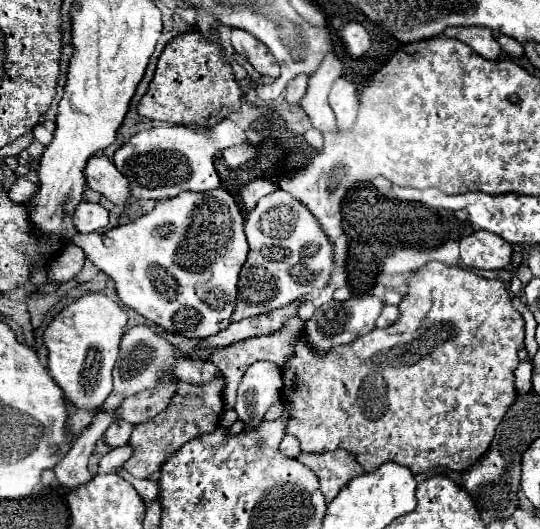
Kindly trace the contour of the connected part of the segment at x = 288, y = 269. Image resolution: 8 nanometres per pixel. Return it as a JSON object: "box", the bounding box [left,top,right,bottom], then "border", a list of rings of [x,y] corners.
{"box":[230,189,334,321],"border":[[[276,189],[258,201],[246,219],[244,231],[250,253],[240,271],[236,309],[230,321],[288,307],[290,303],[306,299],[312,291],[320,291],[328,285],[334,269],[334,245],[308,207],[300,205],[300,201],[284,189]]]}

